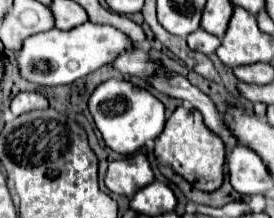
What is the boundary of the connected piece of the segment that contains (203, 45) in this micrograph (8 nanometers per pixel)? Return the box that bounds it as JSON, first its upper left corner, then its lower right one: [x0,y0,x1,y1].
[186,28,220,54]

